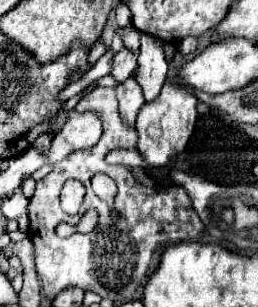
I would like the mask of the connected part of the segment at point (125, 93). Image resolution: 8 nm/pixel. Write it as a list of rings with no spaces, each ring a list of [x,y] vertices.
[[[130,77],[124,83],[120,83],[116,89],[118,89],[118,101],[120,101],[120,117],[126,125],[134,127],[136,115],[138,115],[140,107],[144,105],[142,87],[138,87],[136,81]]]

